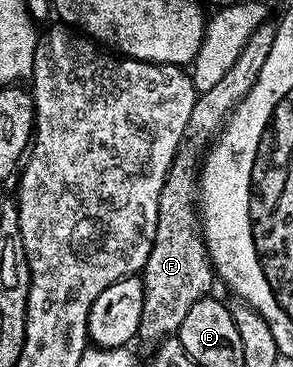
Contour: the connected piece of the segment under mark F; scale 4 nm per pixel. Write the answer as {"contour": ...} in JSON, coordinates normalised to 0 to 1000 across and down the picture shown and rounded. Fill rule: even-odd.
{"contour":[[[925,57],[881,74],[863,101],[850,101],[809,166],[768,199],[768,210],[754,210],[754,221],[741,221],[727,243],[689,251],[666,272],[659,308],[645,308],[645,341],[631,341],[625,381],[611,390],[543,540],[522,678],[509,678],[509,711],[495,711],[481,741],[488,828],[471,921],[515,935],[512,940],[594,916],[618,875],[631,875],[645,842],[659,842],[659,831],[672,831],[672,820],[717,796],[706,790],[717,787],[720,768],[737,768],[741,752],[720,725],[720,706],[706,698],[706,659],[693,654],[686,575],[672,561],[679,469],[720,392],[744,379],[775,324],[802,305],[802,289],[843,262],[863,232],[877,232],[877,210],[891,210],[891,188],[918,155],[918,134],[932,134],[939,76],[942,65]]]}

